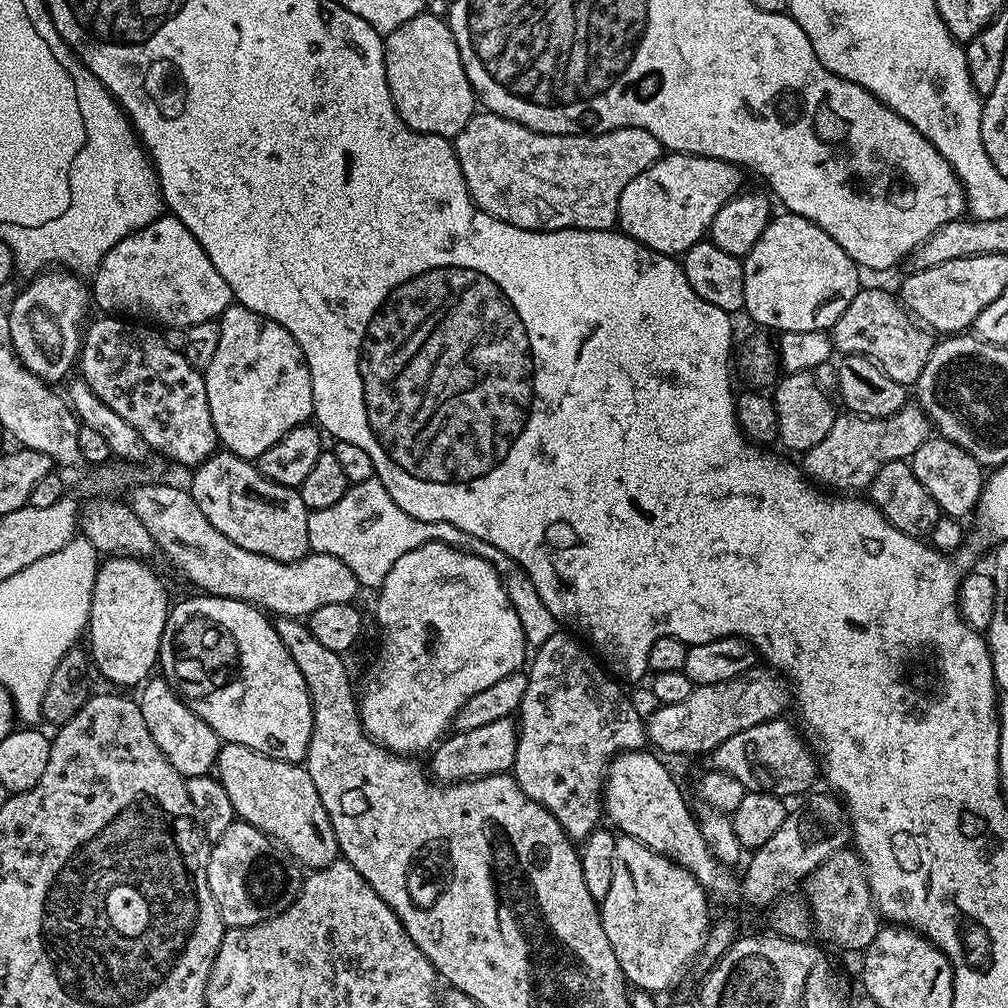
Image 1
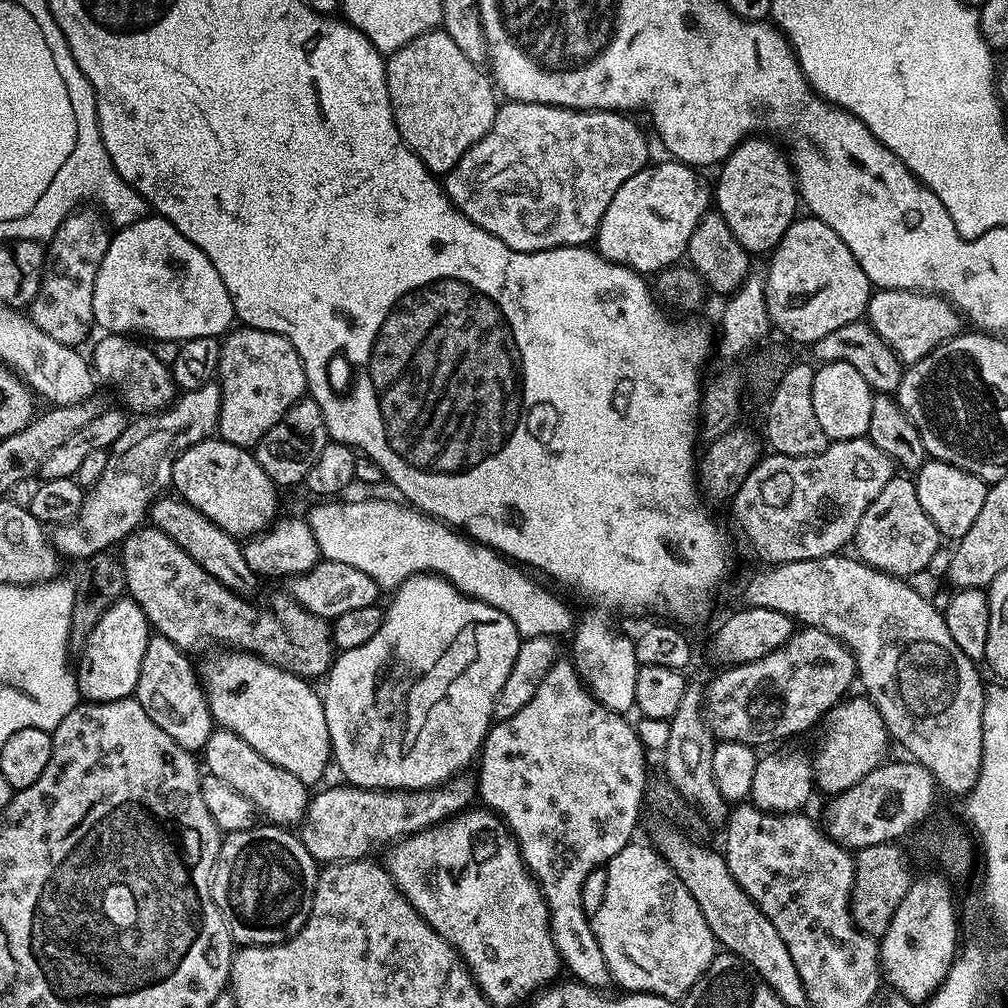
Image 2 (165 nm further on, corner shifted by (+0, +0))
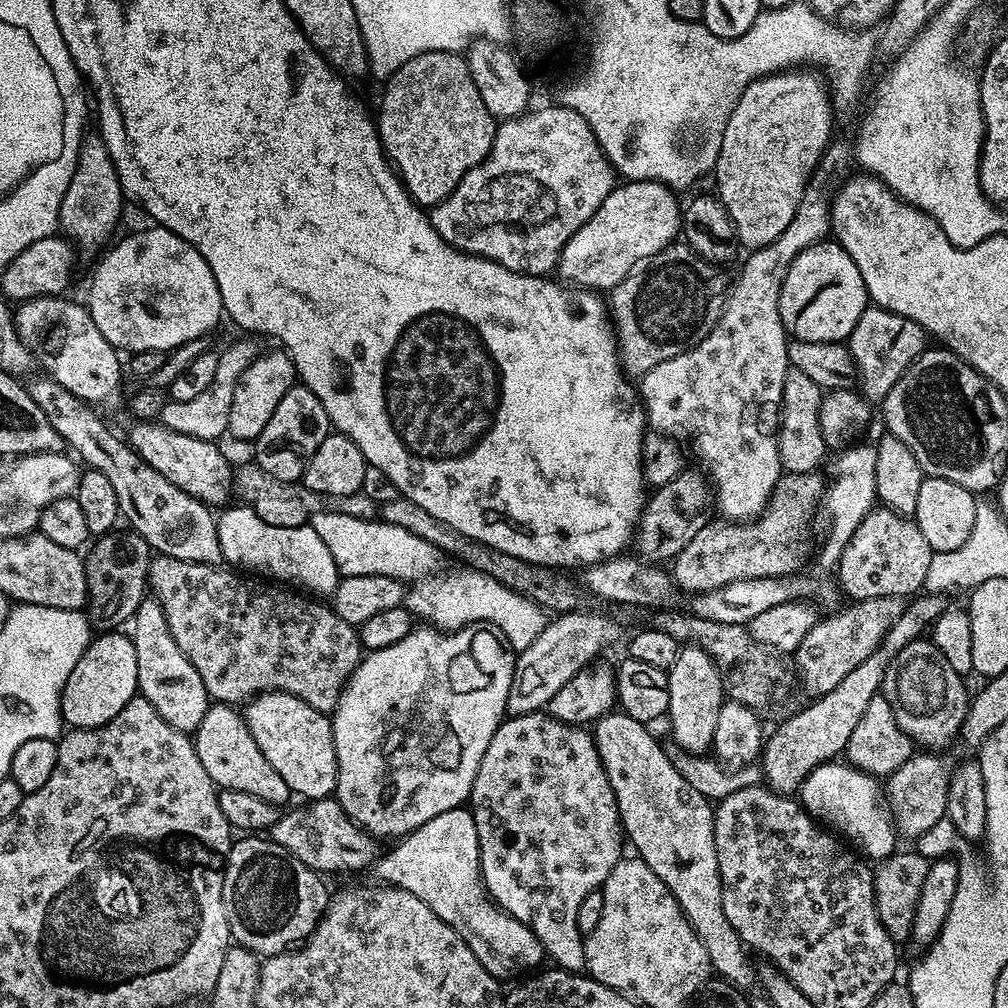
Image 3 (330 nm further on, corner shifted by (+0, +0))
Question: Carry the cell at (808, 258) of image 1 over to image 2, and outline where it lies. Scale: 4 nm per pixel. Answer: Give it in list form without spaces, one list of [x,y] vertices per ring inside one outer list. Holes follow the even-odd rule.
[[[815,218],[807,219],[793,220],[786,234],[782,234],[778,246],[770,253],[772,261],[768,264],[768,276],[763,283],[765,302],[775,331],[780,331],[782,335],[800,344],[811,346],[817,340],[826,338],[826,334],[834,334],[838,326],[857,323],[867,313],[874,285],[866,278],[862,266],[858,266],[854,254],[850,254],[846,242],[842,242],[842,238],[838,238],[830,226]]]

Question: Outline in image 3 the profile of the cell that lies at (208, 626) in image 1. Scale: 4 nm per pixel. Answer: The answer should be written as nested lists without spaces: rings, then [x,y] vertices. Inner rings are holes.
[[[288,693],[262,694],[247,708],[248,729],[254,734],[254,742],[266,754],[266,762],[278,770],[289,793],[297,792],[308,802],[331,797],[336,790],[338,770],[331,719]]]

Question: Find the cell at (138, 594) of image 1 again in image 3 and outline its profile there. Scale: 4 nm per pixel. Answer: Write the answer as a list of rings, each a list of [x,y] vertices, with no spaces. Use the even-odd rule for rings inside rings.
[[[108,630],[105,636],[97,635],[89,644],[88,649],[78,658],[78,666],[70,670],[70,678],[66,678],[66,686],[60,695],[60,719],[69,729],[74,728],[101,728],[126,702],[130,702],[137,695],[138,689],[138,662],[136,651],[132,645],[131,635],[120,633],[120,630]]]

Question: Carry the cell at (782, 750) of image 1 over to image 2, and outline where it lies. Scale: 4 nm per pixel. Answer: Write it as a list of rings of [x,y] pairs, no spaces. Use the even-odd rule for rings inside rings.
[[[849,695],[835,704],[822,717],[822,727],[819,729],[820,741],[816,744],[816,753],[810,756],[812,778],[817,789],[827,794],[844,792],[854,782],[862,782],[870,770],[885,763],[890,745],[888,730],[883,724],[882,714],[875,708],[868,696]]]

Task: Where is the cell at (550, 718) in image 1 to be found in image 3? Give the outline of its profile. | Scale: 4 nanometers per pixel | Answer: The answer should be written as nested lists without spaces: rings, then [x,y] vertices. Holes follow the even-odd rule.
[[[544,710],[501,720],[494,738],[490,738],[490,746],[486,746],[486,754],[482,754],[482,762],[478,766],[478,774],[472,783],[470,797],[470,805],[472,804],[470,817],[474,820],[474,826],[477,827],[480,871],[488,883],[487,895],[514,919],[526,921],[528,927],[532,928],[533,933],[539,938],[545,953],[549,957],[553,956],[560,963],[557,965],[564,970],[584,968],[584,940],[578,930],[578,906],[582,906],[582,898],[586,898],[586,894],[597,891],[606,882],[612,867],[622,858],[618,842],[618,813],[614,790],[611,789],[607,775],[604,773],[593,739],[587,733],[585,735],[583,731],[585,731],[583,727],[565,724],[563,720],[557,720],[555,716]]]

